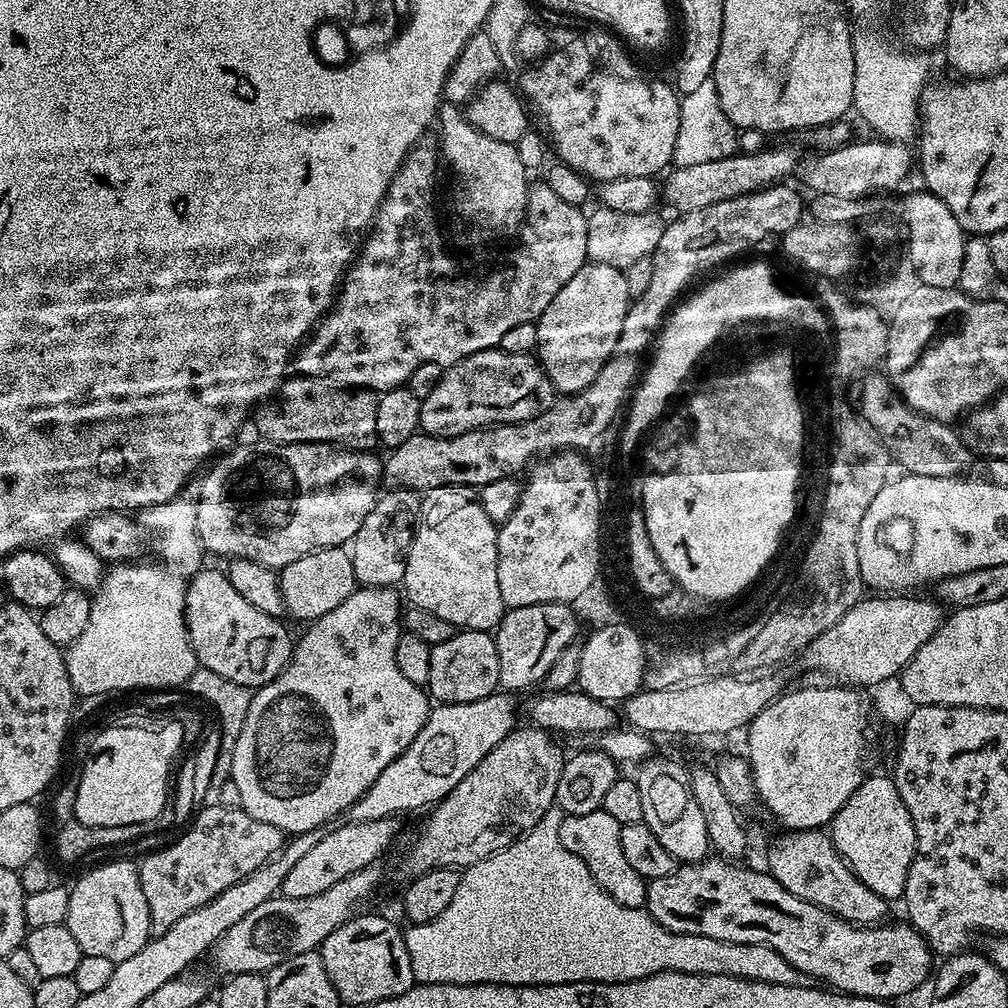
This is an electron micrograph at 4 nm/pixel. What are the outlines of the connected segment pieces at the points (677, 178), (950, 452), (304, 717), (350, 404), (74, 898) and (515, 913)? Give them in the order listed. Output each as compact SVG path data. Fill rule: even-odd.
M768 148L765 152L744 152L726 158L718 158L710 162L698 162L698 166L673 167L662 180L662 200L673 208L673 213L683 214L702 210L706 206L714 206L714 202L726 202L730 198L738 198L742 194L756 192L759 188L770 188L773 184L787 181L788 175L795 173L798 168L798 159L788 148Z
M868 374L863 377L864 380L860 384L860 408L858 406L858 416L863 423L867 424L876 437L884 443L885 450L888 451L889 457L893 461L896 460L904 467L905 473L914 476L929 476L930 478L950 479L952 477L960 478L965 475L964 472L972 464L974 453L967 444L964 443L961 433L956 432L951 423L942 420L932 420L929 416L924 416L914 409L900 397L900 393L892 387L892 381L887 375L872 376L876 374Z
M357 587L355 592L346 598L346 602L334 606L330 614L322 614L322 618L311 621L304 632L301 640L295 641L291 660L285 668L274 677L269 684L262 685L255 689L250 702L250 710L246 714L246 722L242 726L242 734L238 734L238 742L234 746L234 758L232 759L232 781L238 786L242 794L242 804L246 814L258 818L258 822L270 822L270 826L278 826L278 830L285 834L299 834L302 832L315 832L331 825L335 816L347 813L374 786L378 774L390 766L390 762L398 759L414 742L418 730L428 721L430 711L430 696L423 687L410 682L405 674L398 668L395 660L395 650L402 635L402 596L395 587L370 588Z
M292 374L279 392L254 412L259 439L269 444L330 444L368 450L377 443L377 393L366 388L337 386L324 378Z
M116 860L86 873L69 889L71 894L65 924L77 939L81 953L85 956L107 958L117 964L134 956L151 939L152 923L146 894L142 891L139 865L133 860Z
M555 806L550 810L546 810L546 814L542 814L539 822L533 828L528 829L519 840L515 840L513 844L501 848L498 852L493 852L490 858L463 869L454 898L451 899L450 906L446 907L442 914L438 914L433 921L428 921L425 924L409 923L403 929L406 950L409 951L410 956L410 967L413 970L413 978L416 984L537 985L573 984L574 982L621 984L622 982L641 980L659 972L681 972L682 974L702 974L703 976L722 974L723 976L733 976L734 978L753 980L754 982L770 982L778 986L801 983L800 971L794 966L790 966L790 962L786 962L786 958L782 958L782 954L778 954L778 950L774 950L770 946L726 942L718 938L706 938L702 934L678 934L666 930L666 926L654 922L652 915L644 908L627 908L618 902L614 902L614 898L610 898L610 894L606 894L606 890L602 890L602 886L598 886L594 874L590 874L590 870L586 870L586 862L582 862L582 858L578 858L578 854L570 854L570 850L566 850L566 846L562 846L562 838L558 838L558 830L562 826L565 815L566 813L563 810Z

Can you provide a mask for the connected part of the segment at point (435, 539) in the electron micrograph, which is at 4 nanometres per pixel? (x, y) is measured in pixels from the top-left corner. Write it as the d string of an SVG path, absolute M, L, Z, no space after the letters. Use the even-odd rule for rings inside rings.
M438 486L423 493L419 501L418 523L408 550L402 592L411 607L436 614L446 622L455 624L457 629L491 633L506 611L502 590L498 590L498 525L486 518L486 510L480 505L479 499L463 500L452 494L453 486Z

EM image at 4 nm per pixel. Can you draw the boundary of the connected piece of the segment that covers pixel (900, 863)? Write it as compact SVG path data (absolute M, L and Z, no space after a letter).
M868 774L830 823L830 835L838 854L852 867L859 880L884 900L903 897L912 859L916 857L916 835L910 810L898 794L891 775Z

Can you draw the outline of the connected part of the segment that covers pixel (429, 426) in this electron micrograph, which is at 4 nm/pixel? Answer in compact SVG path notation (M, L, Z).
M500 347L470 354L445 367L441 380L422 401L419 431L426 436L457 436L475 428L521 424L552 407L558 393L539 359L532 354L506 354Z

